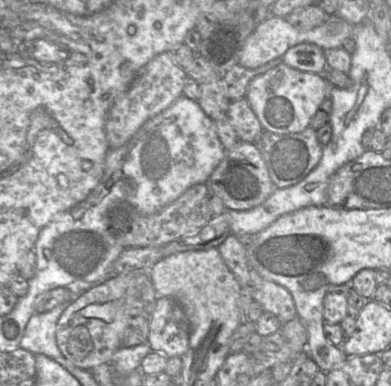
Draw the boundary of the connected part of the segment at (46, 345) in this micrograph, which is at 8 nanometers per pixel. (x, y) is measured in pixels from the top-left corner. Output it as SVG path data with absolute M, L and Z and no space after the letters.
M70 303L60 304L48 312L33 314L26 325L20 348L30 351L34 355L43 354L68 370L66 358L56 343L56 326L60 316Z

